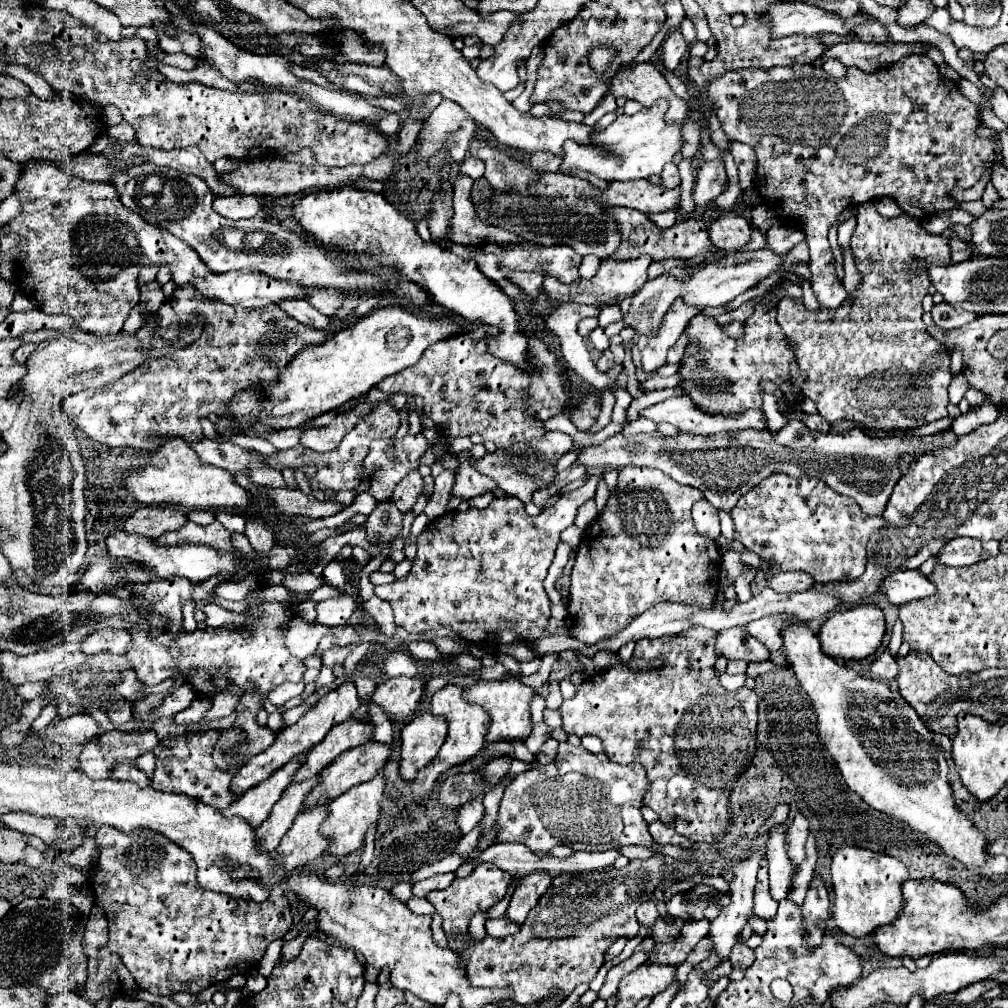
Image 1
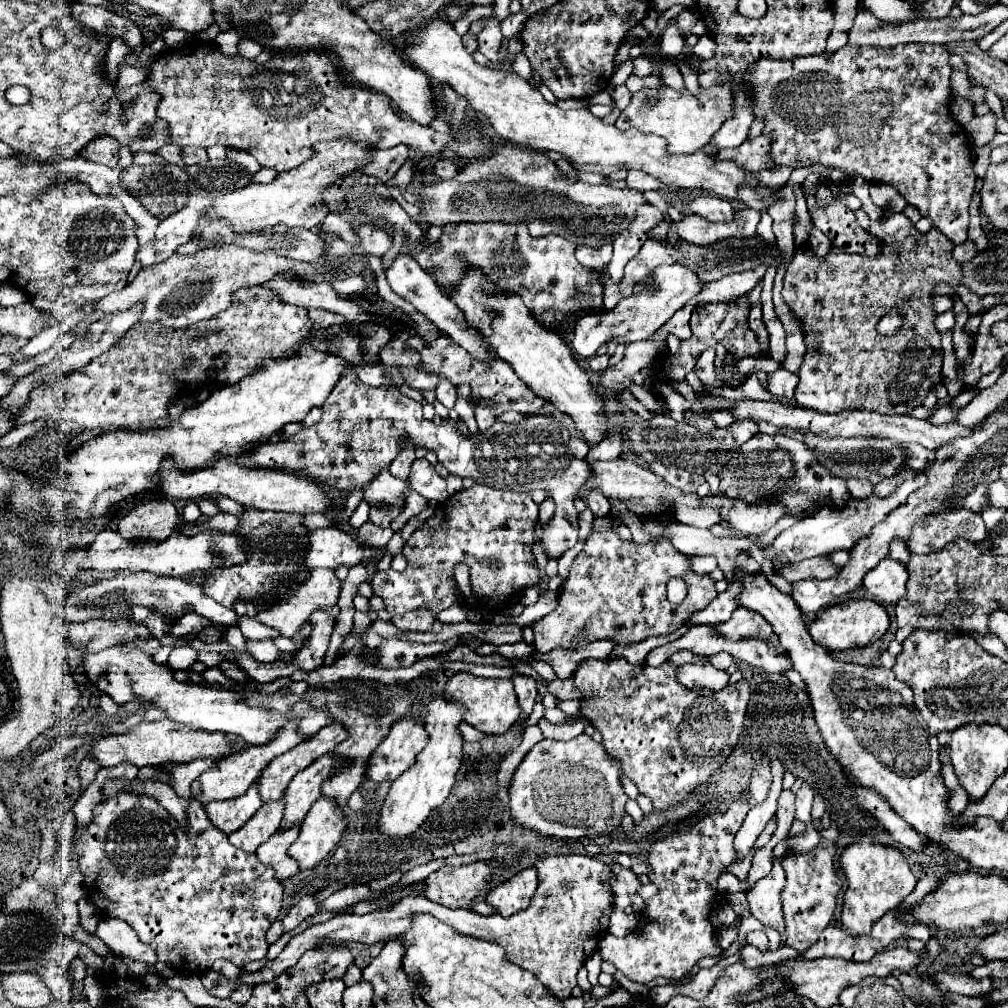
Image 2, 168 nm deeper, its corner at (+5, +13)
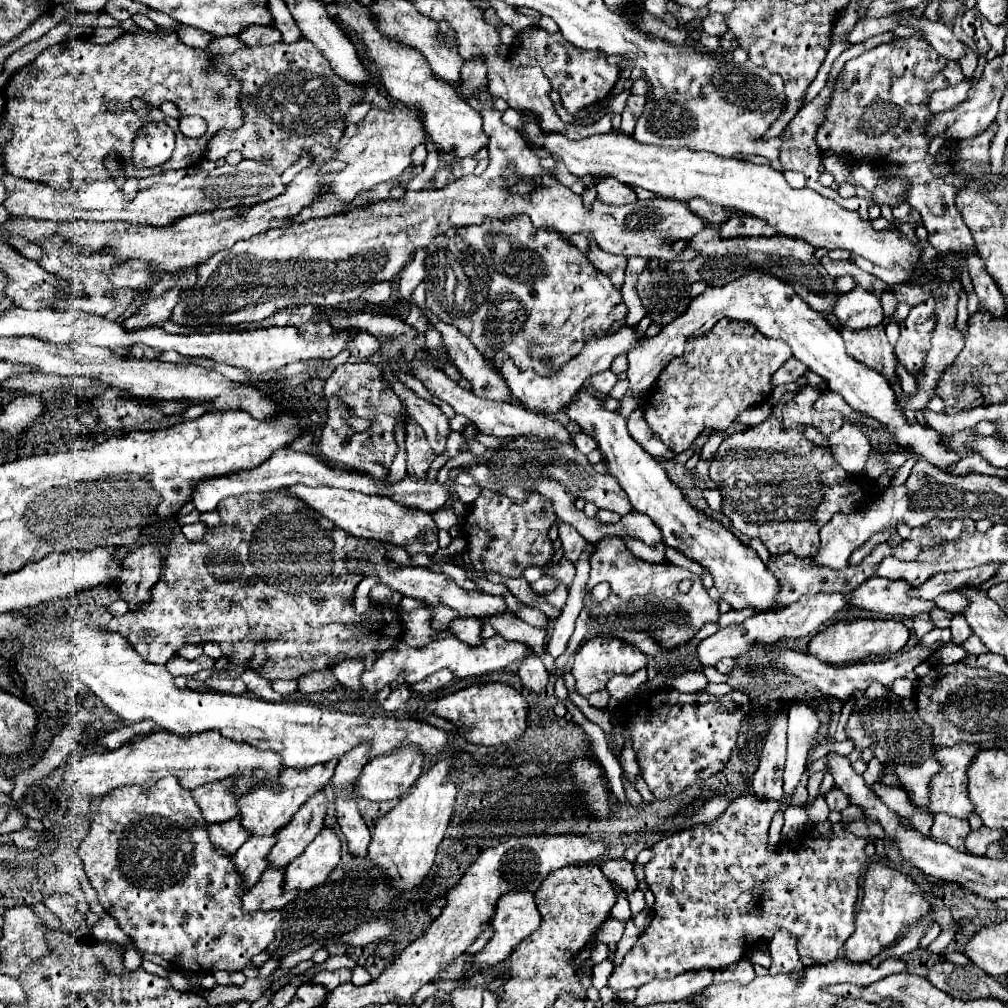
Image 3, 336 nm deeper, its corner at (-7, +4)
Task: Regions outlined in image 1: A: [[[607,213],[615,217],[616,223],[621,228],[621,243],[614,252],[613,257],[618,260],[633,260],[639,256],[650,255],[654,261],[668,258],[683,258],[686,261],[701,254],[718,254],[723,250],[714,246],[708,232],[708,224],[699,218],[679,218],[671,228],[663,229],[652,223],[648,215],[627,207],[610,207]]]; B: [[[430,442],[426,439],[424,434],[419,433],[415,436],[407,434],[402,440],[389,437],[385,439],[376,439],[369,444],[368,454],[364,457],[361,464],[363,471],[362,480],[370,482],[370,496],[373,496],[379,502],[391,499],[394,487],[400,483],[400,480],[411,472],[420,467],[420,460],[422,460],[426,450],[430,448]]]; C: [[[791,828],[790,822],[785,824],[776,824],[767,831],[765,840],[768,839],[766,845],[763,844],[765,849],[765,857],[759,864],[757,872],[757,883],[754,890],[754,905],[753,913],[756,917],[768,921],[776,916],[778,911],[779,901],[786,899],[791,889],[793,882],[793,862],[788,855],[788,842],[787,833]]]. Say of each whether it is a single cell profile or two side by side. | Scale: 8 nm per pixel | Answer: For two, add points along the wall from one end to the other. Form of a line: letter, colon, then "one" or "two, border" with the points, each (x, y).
A: one
B: one
C: two, border (765, 856), (768, 863), (768, 891), (778, 901)

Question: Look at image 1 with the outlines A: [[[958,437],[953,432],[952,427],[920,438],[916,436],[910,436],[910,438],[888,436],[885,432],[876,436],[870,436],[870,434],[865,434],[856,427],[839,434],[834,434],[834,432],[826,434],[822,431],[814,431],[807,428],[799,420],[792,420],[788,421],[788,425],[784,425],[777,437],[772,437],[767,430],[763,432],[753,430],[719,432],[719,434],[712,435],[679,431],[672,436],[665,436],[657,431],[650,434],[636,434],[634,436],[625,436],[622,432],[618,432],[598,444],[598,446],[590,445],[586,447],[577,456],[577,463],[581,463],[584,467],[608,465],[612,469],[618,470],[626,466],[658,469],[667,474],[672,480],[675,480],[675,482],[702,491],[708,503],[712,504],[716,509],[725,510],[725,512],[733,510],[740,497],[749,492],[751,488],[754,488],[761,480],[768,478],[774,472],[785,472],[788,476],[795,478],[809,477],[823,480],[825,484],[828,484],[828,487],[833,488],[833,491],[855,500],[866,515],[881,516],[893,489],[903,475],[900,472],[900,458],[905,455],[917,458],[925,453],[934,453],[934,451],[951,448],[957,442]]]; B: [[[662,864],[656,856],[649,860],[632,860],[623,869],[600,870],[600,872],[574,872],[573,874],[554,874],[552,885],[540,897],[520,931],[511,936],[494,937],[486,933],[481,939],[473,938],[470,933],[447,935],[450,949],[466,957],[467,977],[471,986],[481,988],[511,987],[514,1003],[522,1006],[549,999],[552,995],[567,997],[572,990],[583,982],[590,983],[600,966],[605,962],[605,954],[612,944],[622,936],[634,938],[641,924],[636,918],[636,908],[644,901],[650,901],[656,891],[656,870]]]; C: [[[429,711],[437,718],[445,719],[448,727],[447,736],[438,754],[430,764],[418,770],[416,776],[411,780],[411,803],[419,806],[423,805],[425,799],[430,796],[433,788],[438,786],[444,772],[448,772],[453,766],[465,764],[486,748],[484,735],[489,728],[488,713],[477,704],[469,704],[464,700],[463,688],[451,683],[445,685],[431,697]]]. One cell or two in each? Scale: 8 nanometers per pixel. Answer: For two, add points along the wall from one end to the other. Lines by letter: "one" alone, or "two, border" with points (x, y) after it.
A: one
B: one
C: one

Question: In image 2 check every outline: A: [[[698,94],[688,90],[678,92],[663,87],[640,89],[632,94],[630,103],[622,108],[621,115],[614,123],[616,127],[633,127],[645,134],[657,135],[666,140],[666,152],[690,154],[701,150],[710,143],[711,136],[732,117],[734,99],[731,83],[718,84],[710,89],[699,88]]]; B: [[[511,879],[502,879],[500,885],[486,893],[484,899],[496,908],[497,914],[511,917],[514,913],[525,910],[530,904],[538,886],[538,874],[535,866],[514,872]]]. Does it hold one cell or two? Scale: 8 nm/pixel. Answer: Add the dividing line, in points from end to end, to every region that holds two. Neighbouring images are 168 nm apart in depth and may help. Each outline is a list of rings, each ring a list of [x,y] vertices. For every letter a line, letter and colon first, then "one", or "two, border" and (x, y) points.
A: one
B: one

